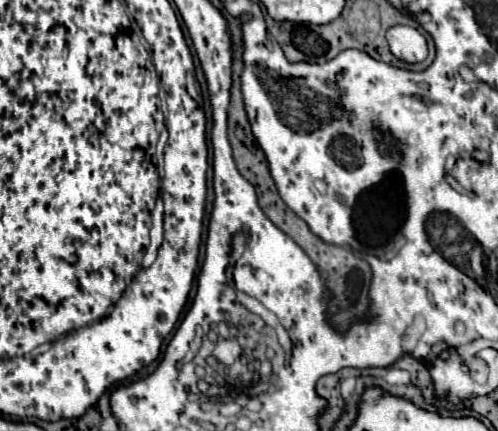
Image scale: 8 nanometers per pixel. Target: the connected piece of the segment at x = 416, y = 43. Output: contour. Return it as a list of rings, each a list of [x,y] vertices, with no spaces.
[[[392,26],[386,32],[386,40],[388,40],[390,52],[398,60],[402,60],[406,64],[422,62],[426,58],[426,54],[428,54],[426,40],[424,40],[424,36],[416,28],[410,28],[410,26]]]

